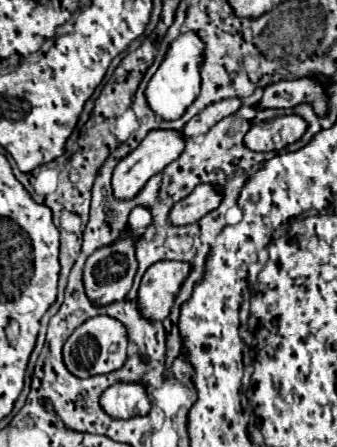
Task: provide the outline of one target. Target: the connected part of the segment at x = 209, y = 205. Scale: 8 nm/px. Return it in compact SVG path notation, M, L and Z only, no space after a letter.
M198 184L188 198L180 200L170 210L170 220L178 226L194 224L208 212L216 210L220 206L220 200L224 200L224 194L216 188L212 188L212 184Z

